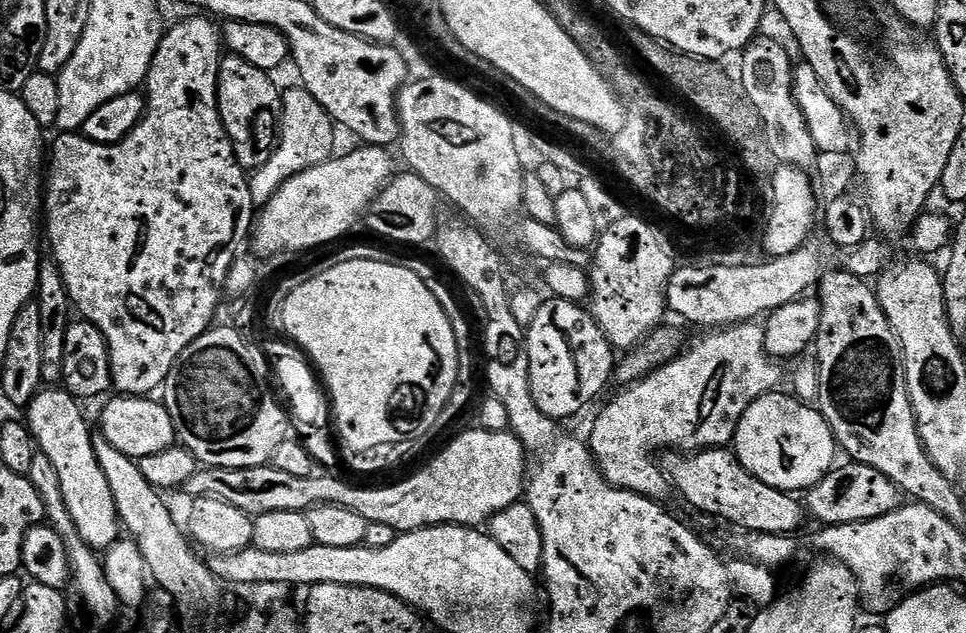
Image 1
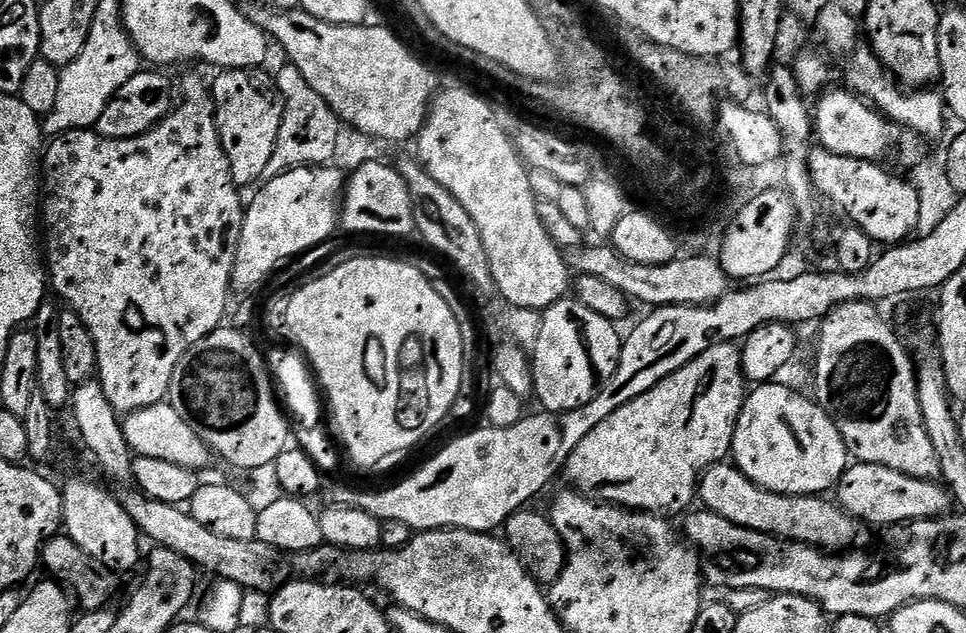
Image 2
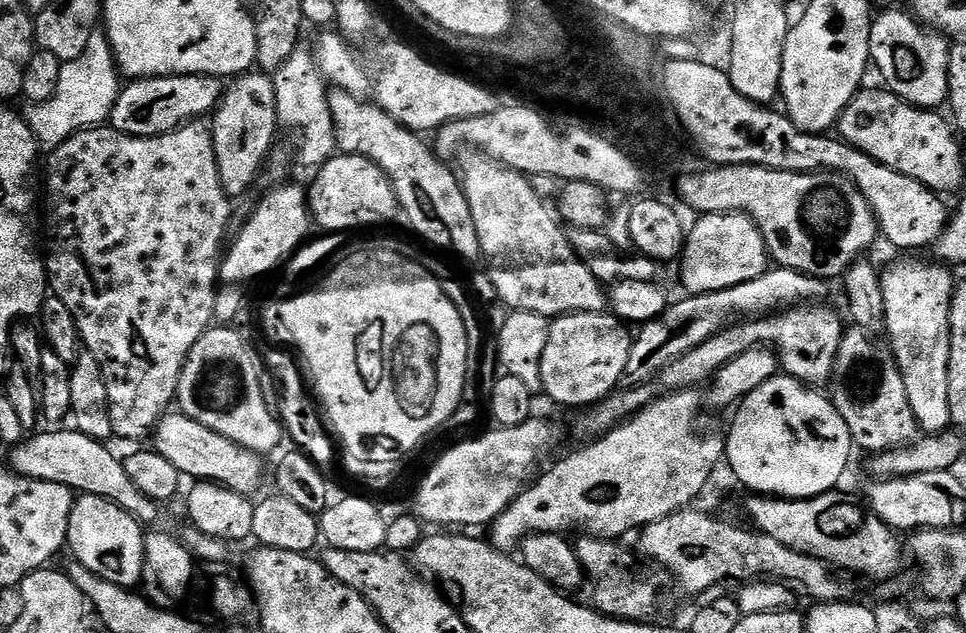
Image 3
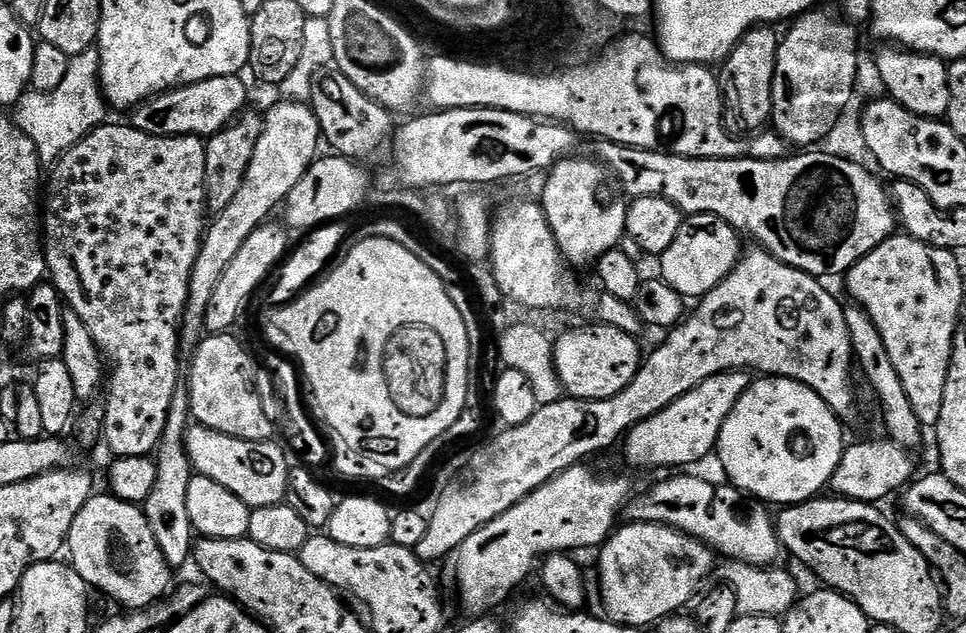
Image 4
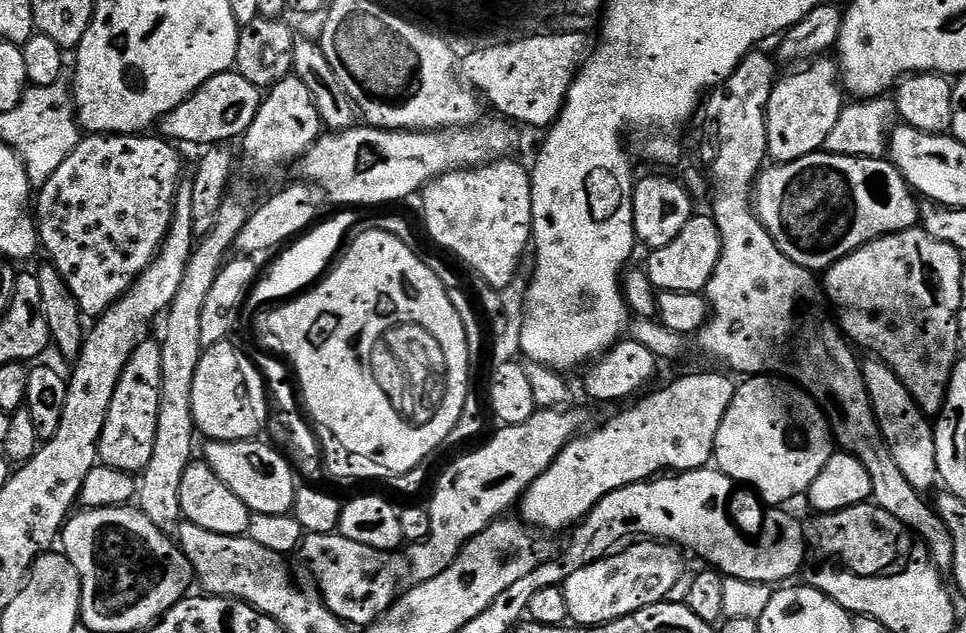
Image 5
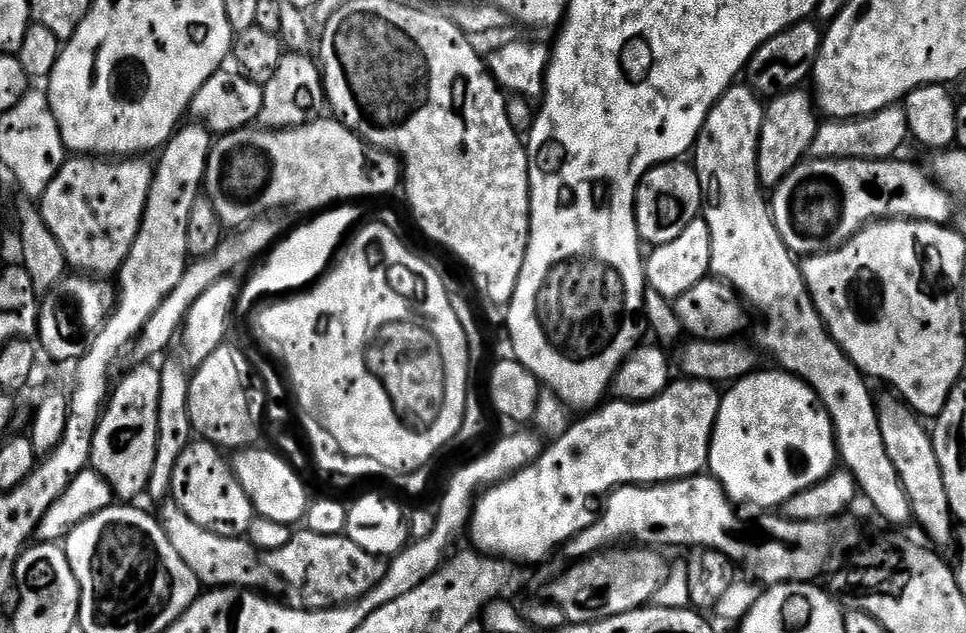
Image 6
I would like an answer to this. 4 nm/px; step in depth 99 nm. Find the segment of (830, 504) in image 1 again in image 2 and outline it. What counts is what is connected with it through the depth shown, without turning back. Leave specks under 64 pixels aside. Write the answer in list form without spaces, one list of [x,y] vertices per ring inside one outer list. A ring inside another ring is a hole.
[[[853,463],[840,477],[834,489],[835,499],[849,516],[868,524],[891,526],[909,520],[933,520],[949,511],[950,493],[943,483],[922,478],[910,478],[898,470],[877,464]]]

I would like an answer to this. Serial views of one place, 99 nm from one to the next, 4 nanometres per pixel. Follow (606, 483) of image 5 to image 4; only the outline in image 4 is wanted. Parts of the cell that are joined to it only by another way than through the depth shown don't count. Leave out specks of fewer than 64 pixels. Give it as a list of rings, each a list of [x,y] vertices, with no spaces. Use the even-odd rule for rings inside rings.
[[[744,370],[723,372],[714,374],[714,378],[706,378],[706,382],[694,386],[690,394],[682,394],[678,402],[670,402],[666,410],[631,428],[622,441],[625,458],[636,468],[684,470],[687,464],[696,464],[713,455],[722,426],[726,418],[730,418],[730,410],[734,410],[749,383],[749,373]]]

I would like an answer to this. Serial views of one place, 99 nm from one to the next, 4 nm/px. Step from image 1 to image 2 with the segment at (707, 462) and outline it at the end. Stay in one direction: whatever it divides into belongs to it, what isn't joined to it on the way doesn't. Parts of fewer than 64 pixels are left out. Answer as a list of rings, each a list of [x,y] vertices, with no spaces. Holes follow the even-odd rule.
[[[721,462],[705,470],[700,478],[698,489],[699,503],[704,503],[701,505],[707,511],[718,514],[738,526],[765,532],[771,536],[778,536],[781,540],[797,540],[803,544],[812,544],[815,548],[825,550],[847,549],[851,545],[848,543],[856,536],[857,521],[849,516],[840,507],[839,503],[833,502],[831,499],[829,499],[830,501],[824,499],[828,498],[820,494],[814,496],[783,496],[777,492],[768,492],[764,488],[759,488],[750,478],[746,478],[746,474],[742,474],[735,463],[732,462]]]

